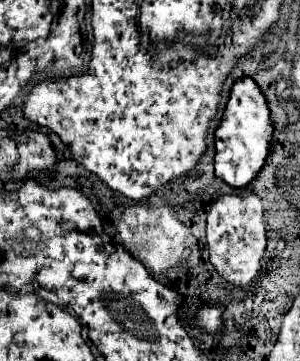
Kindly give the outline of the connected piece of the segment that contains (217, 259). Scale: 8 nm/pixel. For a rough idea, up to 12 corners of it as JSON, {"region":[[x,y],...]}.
{"region":[[231,193],[207,217],[209,259],[237,287],[267,247],[261,199]]}

